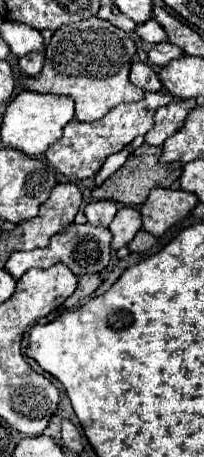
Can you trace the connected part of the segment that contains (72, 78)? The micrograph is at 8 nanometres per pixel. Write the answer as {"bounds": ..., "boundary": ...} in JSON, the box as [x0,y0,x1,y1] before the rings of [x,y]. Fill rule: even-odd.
{"bounds":[22,18,144,122],"boundary":[[[88,18],[72,22],[54,32],[46,46],[44,68],[36,78],[22,78],[26,90],[42,94],[64,94],[76,102],[76,120],[94,122],[122,102],[138,102],[144,90],[128,80],[130,62],[136,54],[134,40],[108,20]]]}

